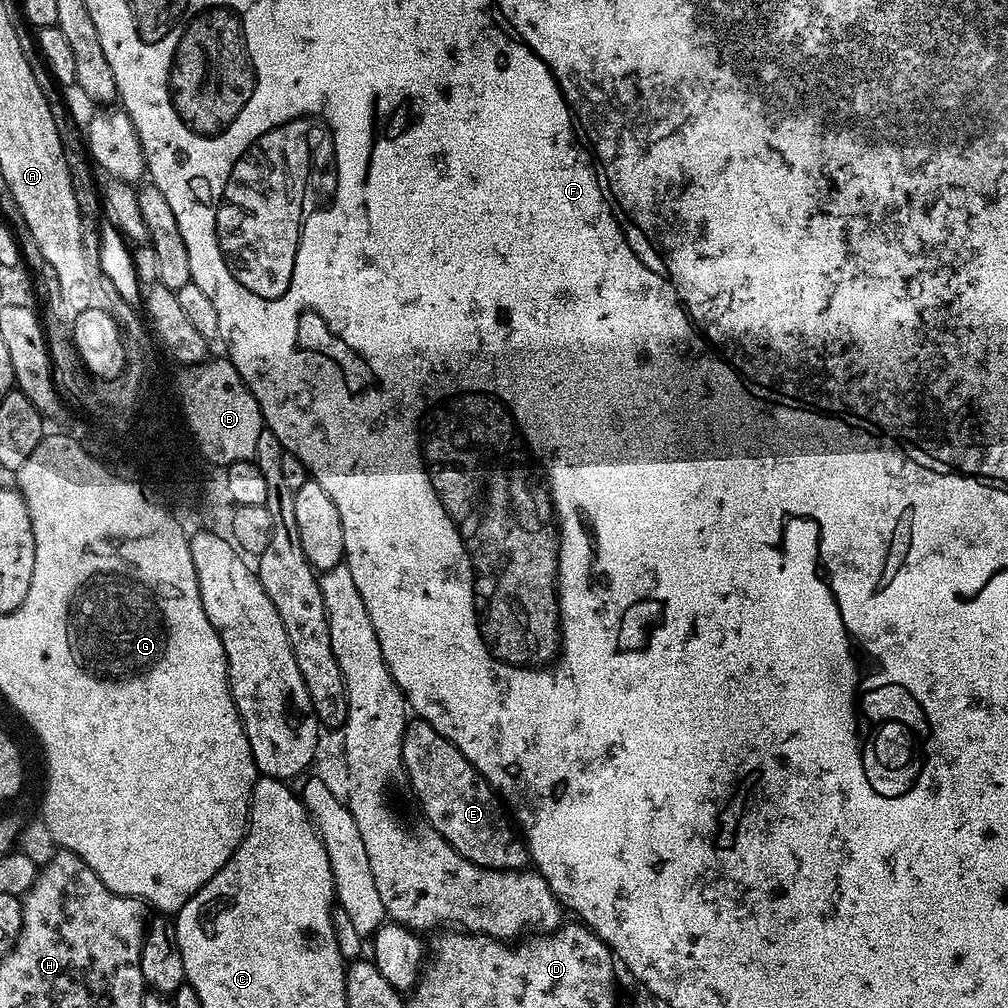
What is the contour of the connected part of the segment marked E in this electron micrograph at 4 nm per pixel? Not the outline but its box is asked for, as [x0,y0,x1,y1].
[402,718,529,872]

